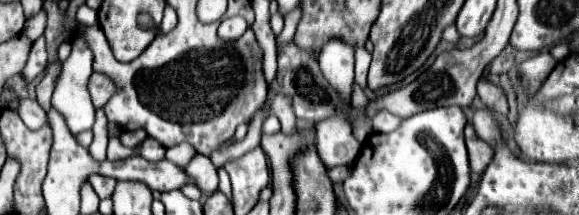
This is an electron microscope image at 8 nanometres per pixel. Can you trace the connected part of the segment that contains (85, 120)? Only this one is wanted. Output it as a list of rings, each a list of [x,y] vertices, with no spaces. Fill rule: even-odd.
[[[78,33],[72,39],[72,55],[66,61],[62,61],[62,73],[56,83],[54,95],[52,95],[52,105],[56,107],[56,111],[60,111],[60,115],[64,115],[68,129],[74,135],[78,135],[82,131],[90,131],[94,127],[94,119],[96,119],[96,111],[94,111],[94,105],[92,105],[88,89],[86,89],[88,77],[92,75],[92,59],[94,57],[92,57],[92,49],[90,49],[88,41],[84,39],[84,35]]]

